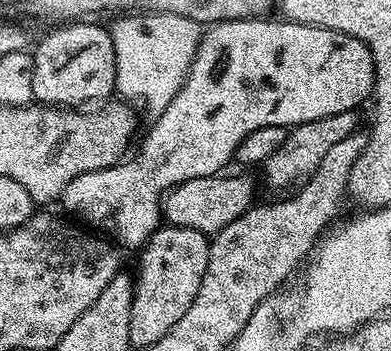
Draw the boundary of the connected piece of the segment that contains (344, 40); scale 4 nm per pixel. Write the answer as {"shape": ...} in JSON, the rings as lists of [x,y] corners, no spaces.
{"shape":[[[245,19],[244,21],[216,21],[214,25],[210,26],[200,36],[199,46],[195,49],[195,58],[189,67],[185,83],[177,91],[177,95],[173,95],[169,107],[162,109],[154,120],[152,120],[155,122],[152,123],[151,130],[144,135],[143,142],[140,143],[139,154],[132,161],[124,160],[122,163],[109,167],[108,169],[89,171],[85,175],[77,175],[77,179],[73,179],[73,183],[69,183],[69,187],[65,187],[61,198],[61,205],[64,205],[72,213],[70,216],[72,218],[80,217],[80,219],[75,219],[82,222],[84,226],[106,235],[116,246],[122,247],[124,250],[127,248],[132,249],[132,251],[138,251],[143,248],[143,244],[152,237],[156,229],[160,228],[161,206],[164,194],[175,186],[185,183],[186,180],[197,179],[201,176],[222,174],[228,168],[226,165],[229,163],[232,164],[237,147],[241,143],[241,139],[245,139],[245,135],[249,135],[253,131],[258,131],[260,127],[277,127],[278,125],[294,127],[301,123],[325,119],[325,115],[350,113],[358,110],[358,105],[366,97],[368,100],[374,94],[375,68],[373,67],[373,55],[369,51],[369,47],[365,47],[365,43],[361,39],[353,39],[353,35],[345,35],[336,29],[322,29],[316,25],[302,25],[296,21],[286,19],[278,19],[279,21],[271,20]]]}

